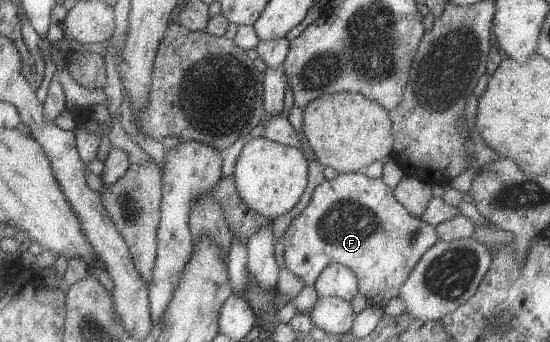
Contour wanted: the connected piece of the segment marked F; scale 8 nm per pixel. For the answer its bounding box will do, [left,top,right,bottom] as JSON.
[283,172,439,309]

